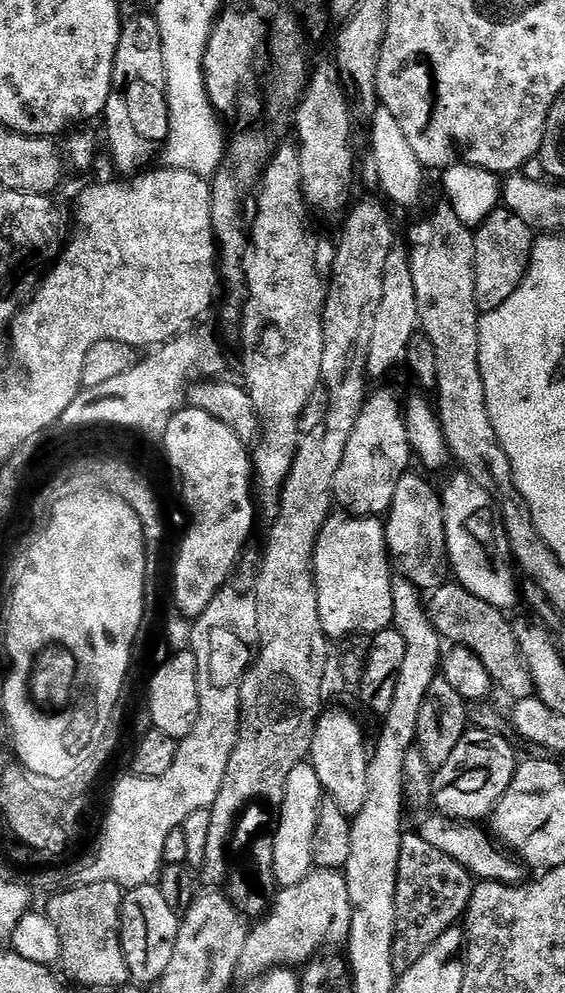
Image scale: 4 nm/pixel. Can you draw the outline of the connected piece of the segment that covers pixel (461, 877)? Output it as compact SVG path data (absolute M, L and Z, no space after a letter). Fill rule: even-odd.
M405 831L404 841L400 844L396 879L396 933L392 943L392 965L396 973L410 970L442 934L463 921L473 887L473 875L454 858L430 846L415 831Z

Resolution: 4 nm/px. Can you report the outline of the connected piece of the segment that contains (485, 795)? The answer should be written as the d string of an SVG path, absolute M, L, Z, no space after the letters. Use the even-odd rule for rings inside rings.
M473 727L465 732L462 742L454 746L450 762L432 777L432 803L439 815L459 822L482 822L478 820L487 821L495 813L496 803L506 794L518 763L511 742L500 734L496 730Z

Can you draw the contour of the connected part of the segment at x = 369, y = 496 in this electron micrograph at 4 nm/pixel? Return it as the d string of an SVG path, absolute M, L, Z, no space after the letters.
M375 392L365 399L362 414L358 422L354 422L354 434L350 434L350 442L346 442L342 466L338 466L338 474L334 474L332 495L345 513L380 518L392 507L394 490L398 490L398 482L409 471L411 464L408 463L413 463L414 453L408 441L402 404L392 392Z

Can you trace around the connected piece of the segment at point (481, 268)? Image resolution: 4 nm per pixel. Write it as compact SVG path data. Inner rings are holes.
M497 207L475 229L475 289L476 306L481 313L494 310L518 290L526 270L530 266L532 246L534 243L534 229L526 226L518 214L509 208Z

